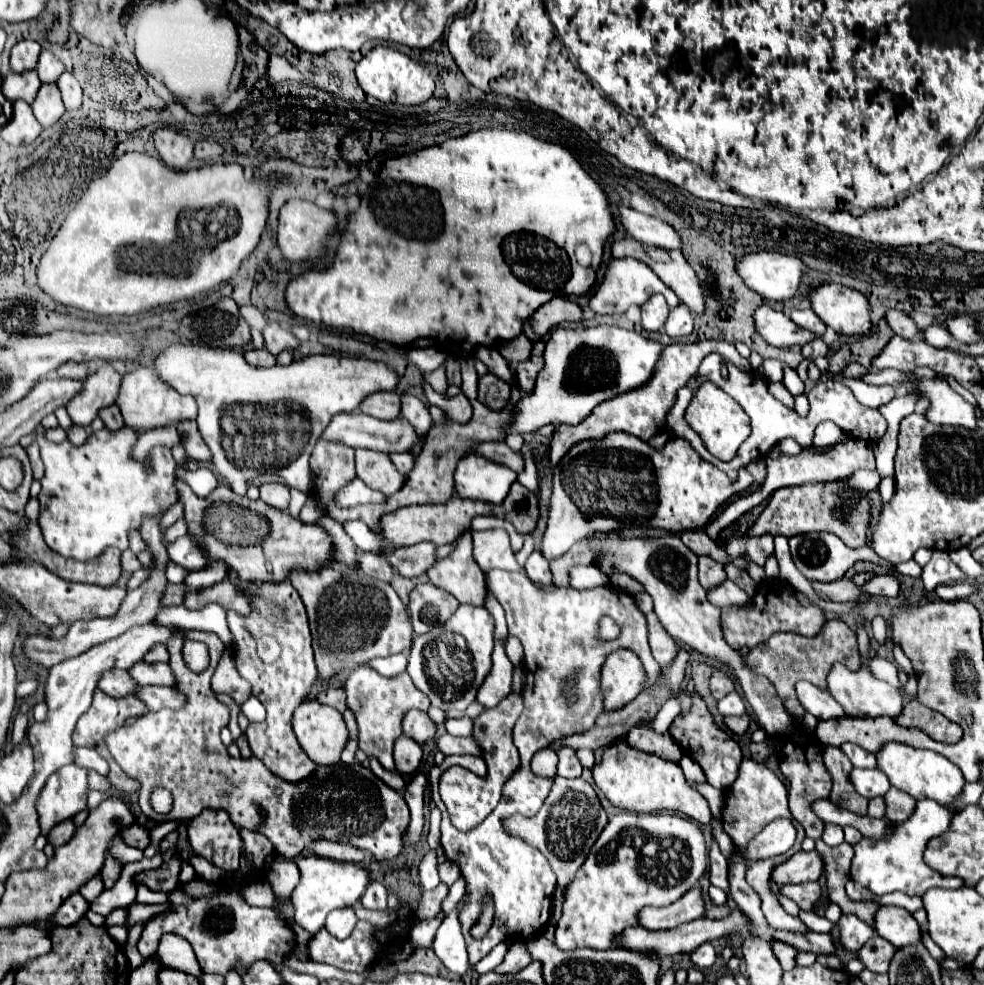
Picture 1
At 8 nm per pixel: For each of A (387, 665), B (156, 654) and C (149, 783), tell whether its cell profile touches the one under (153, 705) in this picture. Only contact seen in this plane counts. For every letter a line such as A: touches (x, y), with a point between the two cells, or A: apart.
A: apart
B: apart
C: touches (169, 706)

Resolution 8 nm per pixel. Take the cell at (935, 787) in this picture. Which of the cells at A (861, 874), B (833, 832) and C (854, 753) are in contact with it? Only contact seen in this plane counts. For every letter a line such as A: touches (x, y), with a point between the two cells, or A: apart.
A: touches (936, 803)
B: apart
C: touches (876, 761)

